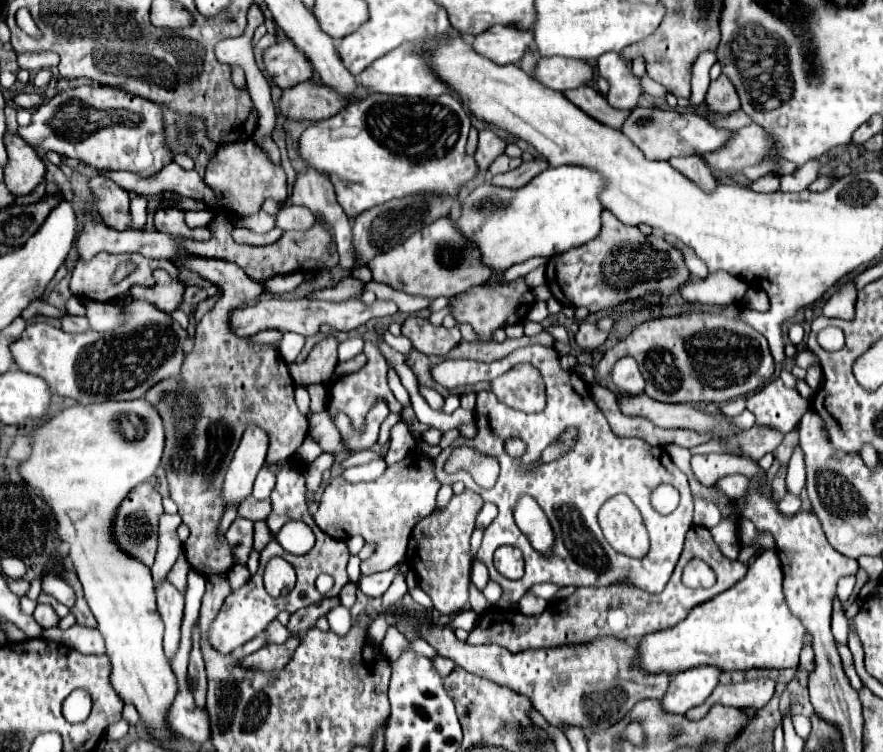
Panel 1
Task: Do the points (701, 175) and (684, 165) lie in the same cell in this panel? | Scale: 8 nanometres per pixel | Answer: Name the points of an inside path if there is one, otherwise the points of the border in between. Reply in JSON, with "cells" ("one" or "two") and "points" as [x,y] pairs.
{"cells":"one","points":[[693,172]]}

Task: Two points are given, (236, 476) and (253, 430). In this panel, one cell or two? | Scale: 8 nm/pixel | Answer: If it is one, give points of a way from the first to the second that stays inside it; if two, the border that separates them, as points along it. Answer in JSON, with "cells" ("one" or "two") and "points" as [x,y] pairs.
{"cells":"one","points":[[249,452]]}

